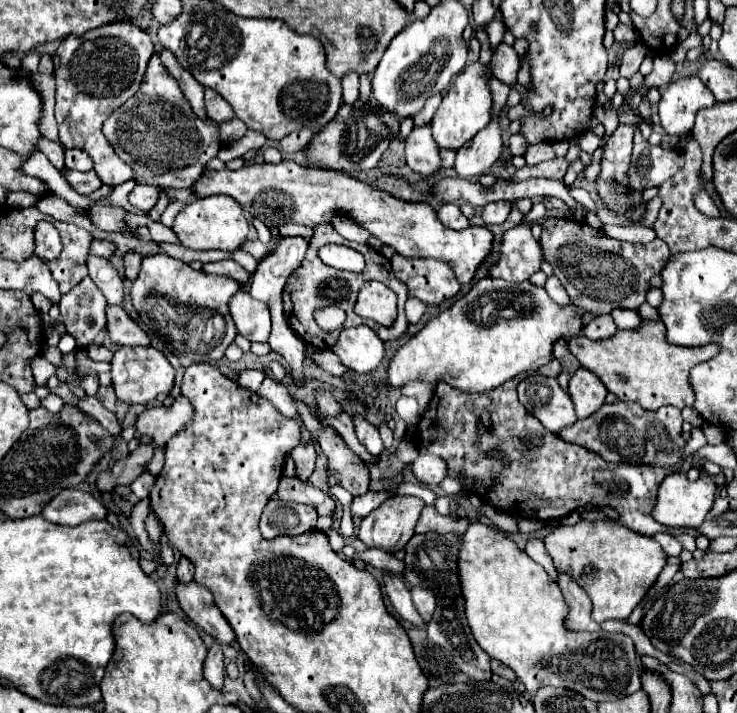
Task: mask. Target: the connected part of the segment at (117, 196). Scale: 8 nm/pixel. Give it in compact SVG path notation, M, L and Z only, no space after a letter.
M131 179L122 185L114 187L111 193L108 193L102 201L108 203L108 205L116 205L118 207L124 208L127 212L131 212L138 215L143 215L142 211L138 211L135 207L132 207L128 200L128 195L135 186L134 179Z

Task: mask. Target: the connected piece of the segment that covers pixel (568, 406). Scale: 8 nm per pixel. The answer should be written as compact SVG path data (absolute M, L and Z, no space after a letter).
M530 375L518 385L520 403L532 413L548 431L558 433L562 427L572 425L578 417L572 399L562 391L556 377Z

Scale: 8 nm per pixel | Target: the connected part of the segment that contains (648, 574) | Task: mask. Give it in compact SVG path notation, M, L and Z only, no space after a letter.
M582 519L572 527L556 527L544 537L544 545L554 559L556 571L568 571L590 595L594 603L592 619L596 623L628 619L668 563L668 555L652 537L634 533L628 527L606 519Z

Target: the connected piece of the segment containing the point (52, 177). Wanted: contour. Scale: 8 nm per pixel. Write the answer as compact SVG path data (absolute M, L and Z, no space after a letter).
M41 152L35 153L34 157L30 157L30 159L26 159L18 171L24 175L32 175L32 177L42 179L54 195L66 199L72 207L84 207L84 209L92 207L92 199L86 199L86 197L78 195L76 191L72 191L70 185L64 183L64 179L60 177L60 171Z

